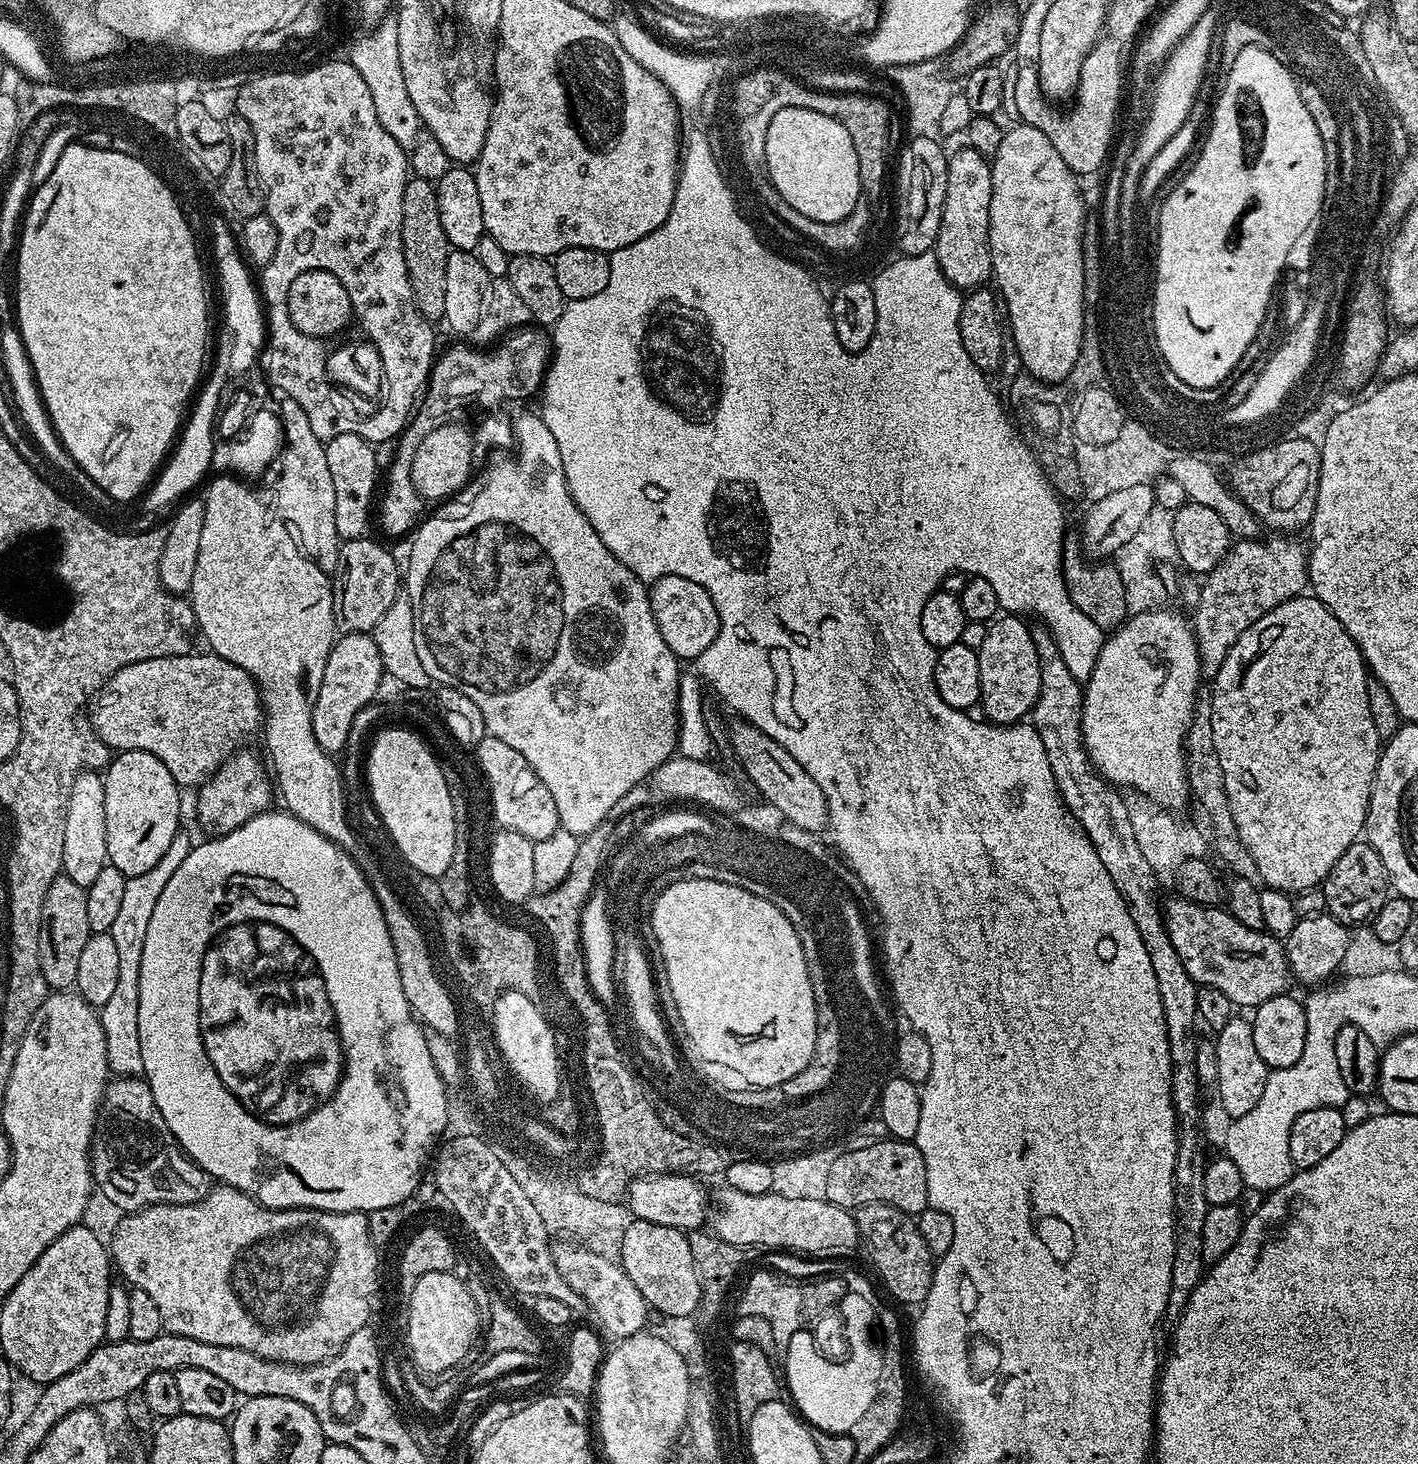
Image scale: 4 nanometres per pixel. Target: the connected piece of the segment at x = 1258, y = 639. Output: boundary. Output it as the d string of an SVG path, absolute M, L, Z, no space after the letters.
M1301 594L1292 600L1274 606L1254 626L1250 626L1234 642L1226 662L1211 681L1212 712L1210 711L1210 735L1214 751L1217 752L1221 772L1224 775L1226 796L1229 799L1230 811L1234 816L1238 838L1249 852L1250 858L1257 866L1259 879L1267 887L1277 888L1289 894L1305 892L1323 885L1324 880L1334 870L1334 862L1346 854L1346 850L1355 840L1361 839L1364 823L1368 817L1368 803L1372 793L1372 783L1376 777L1376 767L1380 761L1382 741L1378 730L1374 730L1374 718L1370 718L1370 698L1368 697L1368 677L1370 673L1364 663L1360 648L1346 634L1342 622L1330 614L1330 610L1321 600L1311 594Z

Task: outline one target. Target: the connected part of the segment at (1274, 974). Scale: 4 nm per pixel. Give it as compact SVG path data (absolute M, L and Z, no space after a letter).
M1175 898L1163 905L1164 925L1170 934L1170 942L1174 942L1174 950L1178 950L1178 958L1182 958L1182 966L1186 966L1186 974L1200 986L1214 986L1214 990L1222 990L1226 998L1237 1009L1256 1009L1259 1004L1275 996L1285 995L1289 991L1288 983L1293 983L1292 971L1288 968L1288 959L1284 946L1275 936L1267 932L1250 930L1250 926L1242 926L1238 918L1220 906L1205 906L1183 898Z

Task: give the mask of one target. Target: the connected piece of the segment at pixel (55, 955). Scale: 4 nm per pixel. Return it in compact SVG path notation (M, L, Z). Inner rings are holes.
M59 875L50 882L50 890L46 890L46 898L42 906L42 922L38 934L38 962L42 970L42 978L46 978L49 989L68 990L75 985L78 974L78 961L82 949L86 946L90 935L90 922L86 918L86 890L78 886L78 882L70 882L66 875Z

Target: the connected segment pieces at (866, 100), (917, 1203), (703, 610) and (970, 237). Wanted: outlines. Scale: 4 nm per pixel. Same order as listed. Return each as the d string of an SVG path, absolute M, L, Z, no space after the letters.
M812 88L812 108L827 116L833 116L842 126L846 126L846 134L850 134L850 142L854 142L854 154L858 154L858 170L860 171L861 189L869 196L883 197L884 179L889 179L888 155L892 152L892 112L889 101L881 100L875 94L867 92L825 92Z
M887 1138L862 1150L848 1148L840 1157L835 1157L830 1166L830 1175L826 1177L825 1200L834 1206L855 1210L863 1204L889 1204L909 1214L919 1214L928 1207L928 1187L926 1186L926 1162L916 1149L915 1143L907 1140Z
M663 576L651 581L648 597L650 606L654 610L654 618L658 622L658 630L662 630L662 639L666 641L666 646L670 646L670 650L677 660L694 662L702 654L702 650L706 650L706 646L710 646L710 642L714 642L714 638L718 638L720 619L718 610L714 606L714 598L710 598L710 594L706 594L706 590L702 586L698 586L698 582L694 582L690 578Z
M961 146L948 158L946 174L946 202L938 230L936 247L938 266L952 285L971 290L989 283L992 276L990 254L990 194L992 193L992 166L989 157L978 150Z

